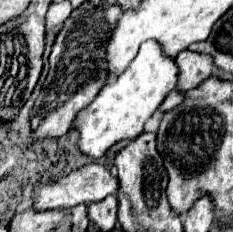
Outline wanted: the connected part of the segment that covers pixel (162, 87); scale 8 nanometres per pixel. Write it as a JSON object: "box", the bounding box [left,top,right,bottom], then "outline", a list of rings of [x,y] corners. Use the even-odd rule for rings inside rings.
{"box":[74,40,178,160],"outline":[[[146,40],[140,46],[140,52],[134,62],[120,76],[108,80],[94,98],[94,102],[76,114],[74,128],[80,134],[76,142],[78,150],[84,156],[96,160],[102,158],[114,144],[138,138],[144,130],[144,122],[156,112],[166,94],[176,88],[176,80],[178,66],[174,58],[166,58],[158,42]]]}

